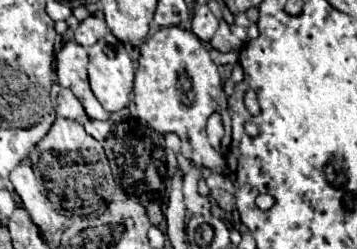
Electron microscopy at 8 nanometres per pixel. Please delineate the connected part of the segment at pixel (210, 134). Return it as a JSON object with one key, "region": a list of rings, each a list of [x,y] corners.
{"region":[[[212,114],[212,116],[208,118],[208,124],[206,124],[206,138],[208,138],[208,142],[210,142],[213,148],[219,150],[222,136],[224,136],[224,127],[221,116],[220,114]]]}

